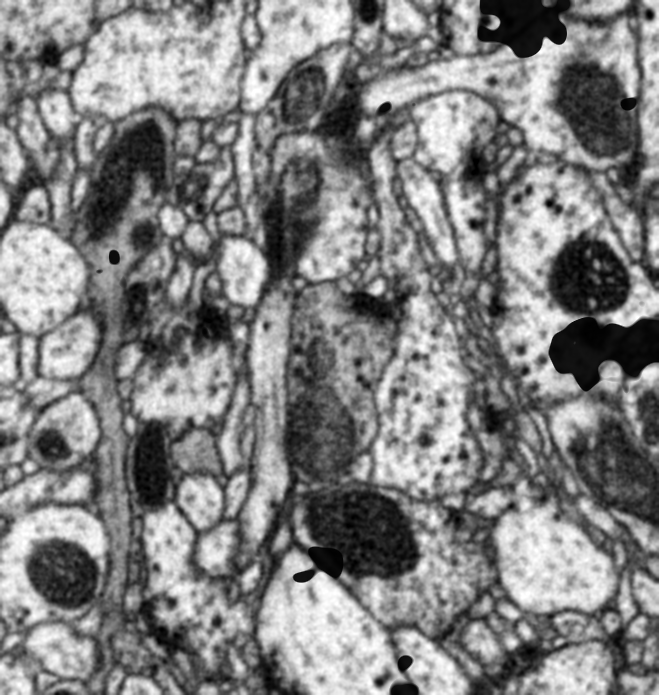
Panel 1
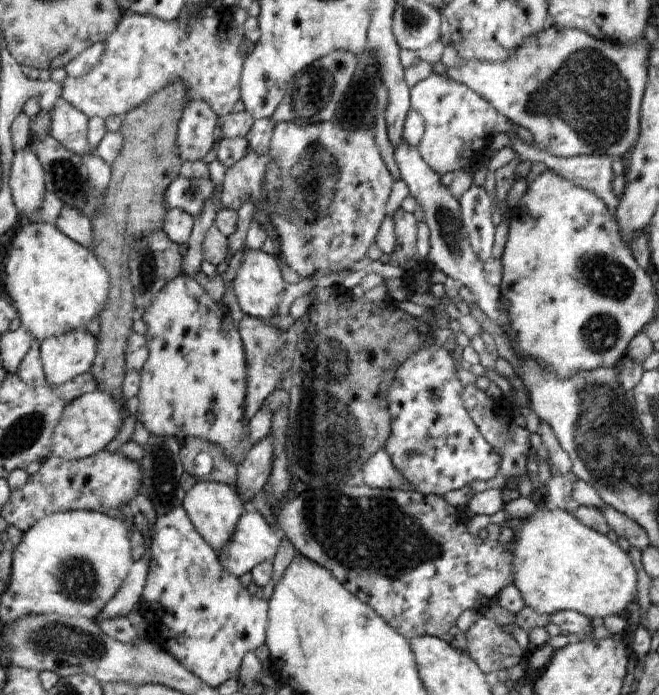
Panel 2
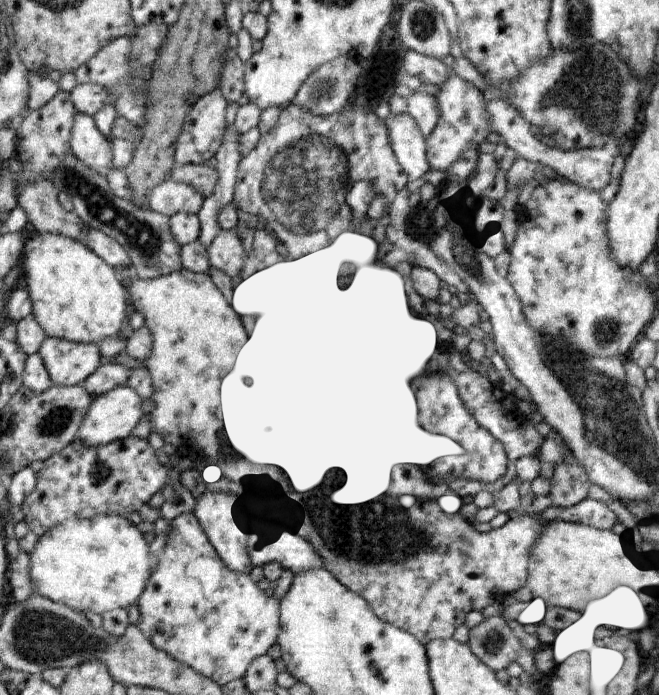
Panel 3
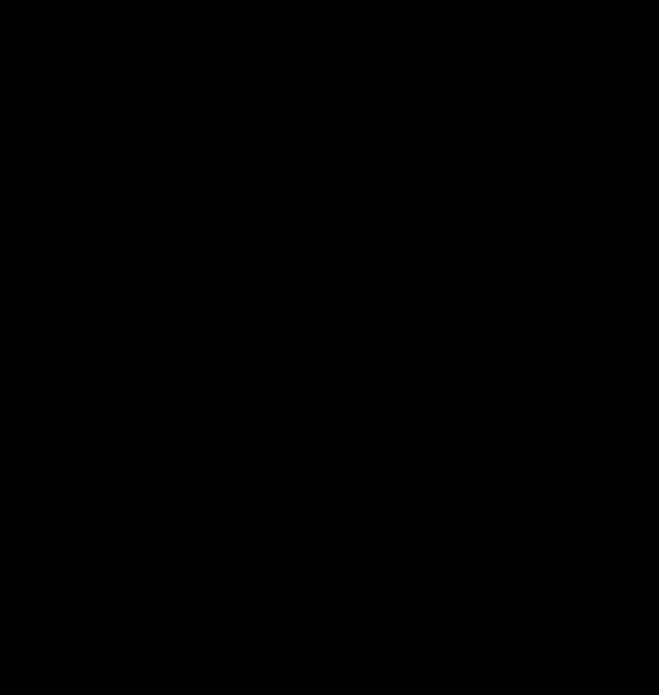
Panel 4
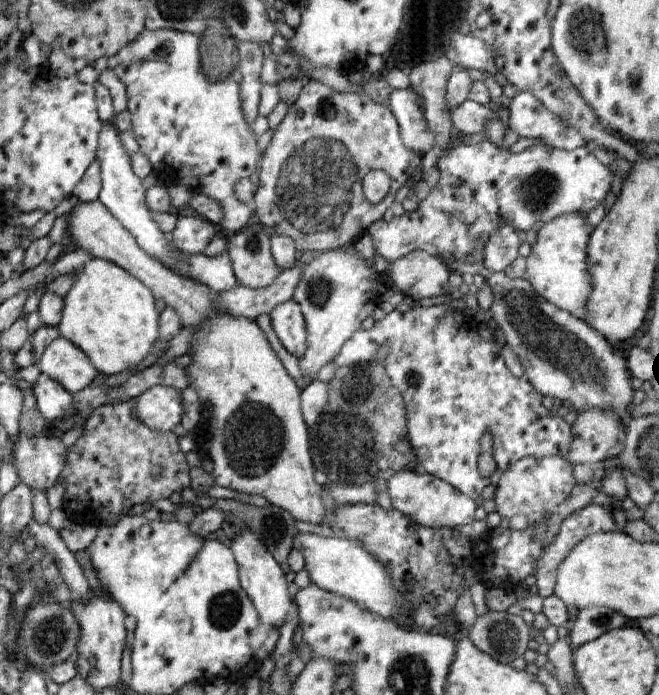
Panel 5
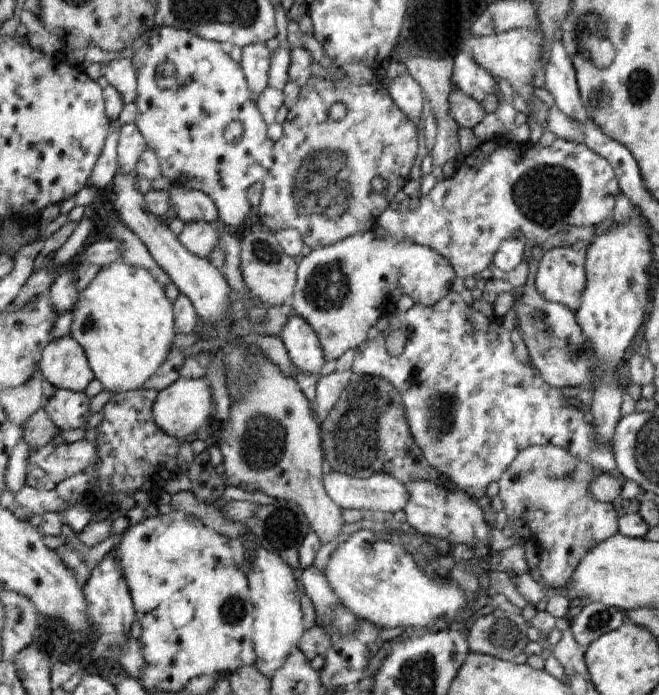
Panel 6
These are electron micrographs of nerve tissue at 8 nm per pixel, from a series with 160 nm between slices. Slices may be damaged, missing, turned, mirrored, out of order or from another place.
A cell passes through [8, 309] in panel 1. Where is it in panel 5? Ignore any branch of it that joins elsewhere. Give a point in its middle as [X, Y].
[111, 316]

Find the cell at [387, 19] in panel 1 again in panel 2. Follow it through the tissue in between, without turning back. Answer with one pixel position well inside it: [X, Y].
[417, 25]

